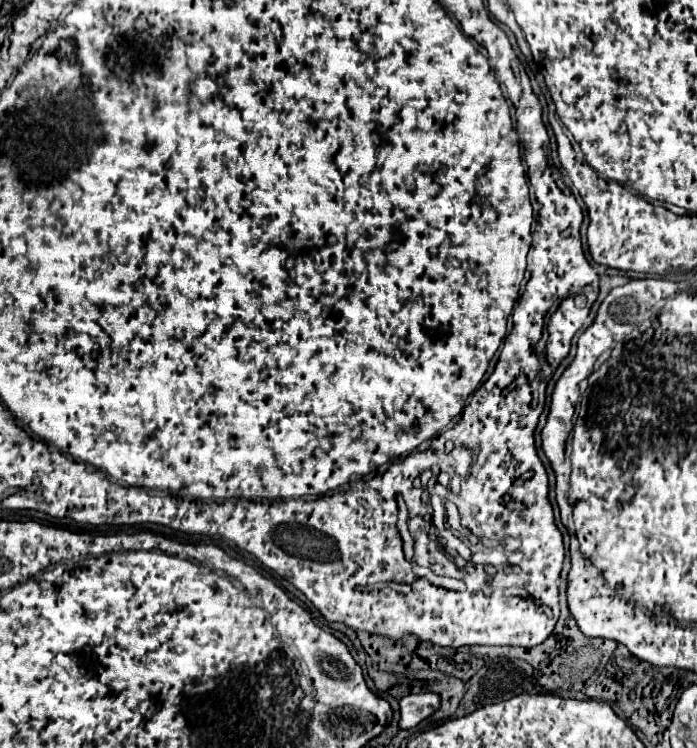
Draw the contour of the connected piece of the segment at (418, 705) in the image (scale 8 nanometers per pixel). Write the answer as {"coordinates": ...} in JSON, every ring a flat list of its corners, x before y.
{"coordinates":[[435,692,409,694,399,700,401,704,401,728,415,728,419,722,429,718,435,710,441,708,441,696]]}

